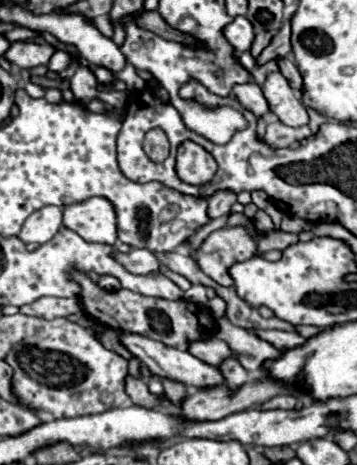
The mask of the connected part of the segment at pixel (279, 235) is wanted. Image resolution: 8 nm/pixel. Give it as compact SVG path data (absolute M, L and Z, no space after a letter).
M266 232L266 236L262 236L262 240L258 242L258 256L264 256L268 250L278 248L284 250L290 244L296 244L298 236L296 234L286 234L286 232Z

